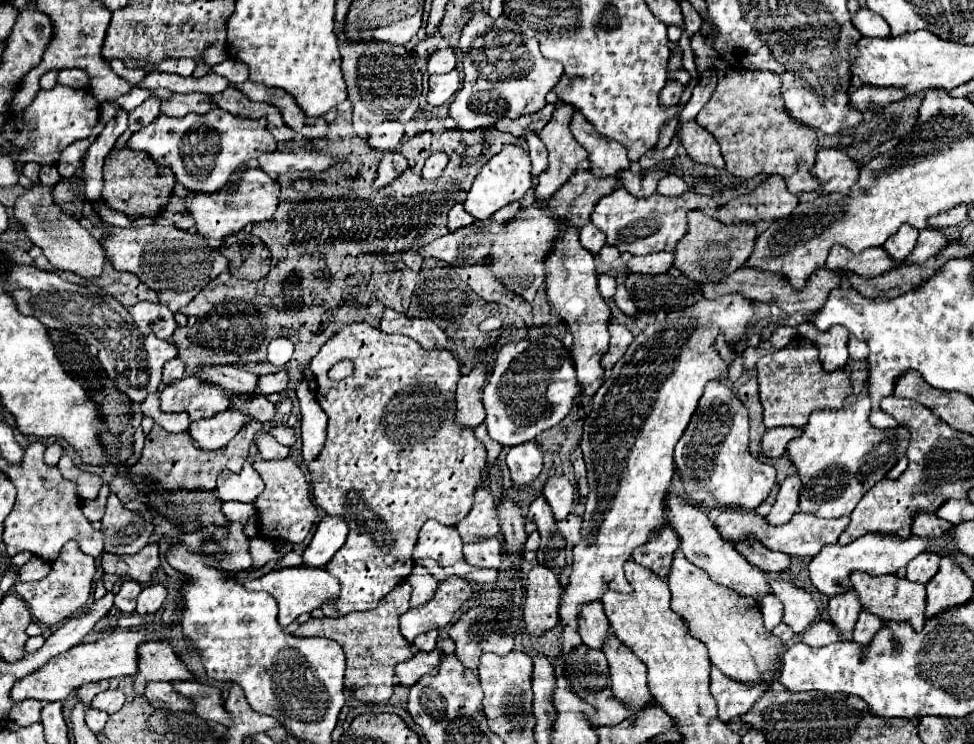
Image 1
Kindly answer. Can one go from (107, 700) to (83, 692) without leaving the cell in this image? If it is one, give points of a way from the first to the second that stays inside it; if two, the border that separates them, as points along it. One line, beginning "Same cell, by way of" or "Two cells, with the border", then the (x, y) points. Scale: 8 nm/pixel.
Two cells, with the border (90, 706), (92, 699), (94, 699), (94, 697), (98, 693), (101, 693), (102, 691), (107, 691), (109, 689)

